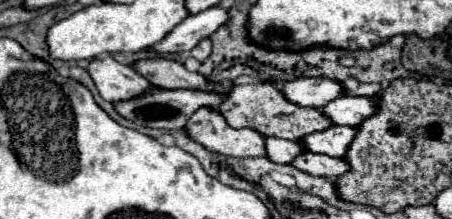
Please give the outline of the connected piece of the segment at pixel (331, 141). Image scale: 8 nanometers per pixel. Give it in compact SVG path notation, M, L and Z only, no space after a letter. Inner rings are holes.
M328 127L326 131L316 131L300 139L298 143L304 145L312 153L322 153L330 157L344 157L350 141L354 139L354 127Z

